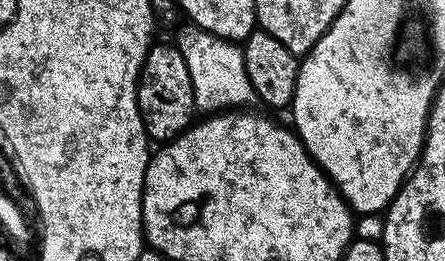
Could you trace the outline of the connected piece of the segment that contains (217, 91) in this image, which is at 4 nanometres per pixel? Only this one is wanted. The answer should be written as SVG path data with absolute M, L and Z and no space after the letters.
M192 21L178 26L175 34L175 46L179 53L183 53L183 61L187 61L187 73L191 73L193 105L198 112L220 113L245 109L258 102L255 89L251 89L251 77L247 77L245 52L236 42L221 39Z

